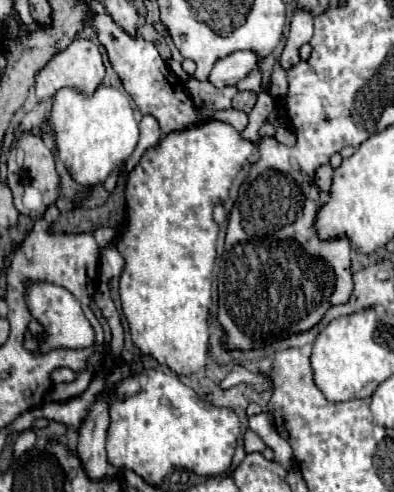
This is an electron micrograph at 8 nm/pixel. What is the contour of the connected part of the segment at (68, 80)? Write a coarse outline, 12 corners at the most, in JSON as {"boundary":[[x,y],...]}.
{"boundary":[[75,38],[37,72],[37,100],[59,88],[93,94],[103,82],[99,48]]}

